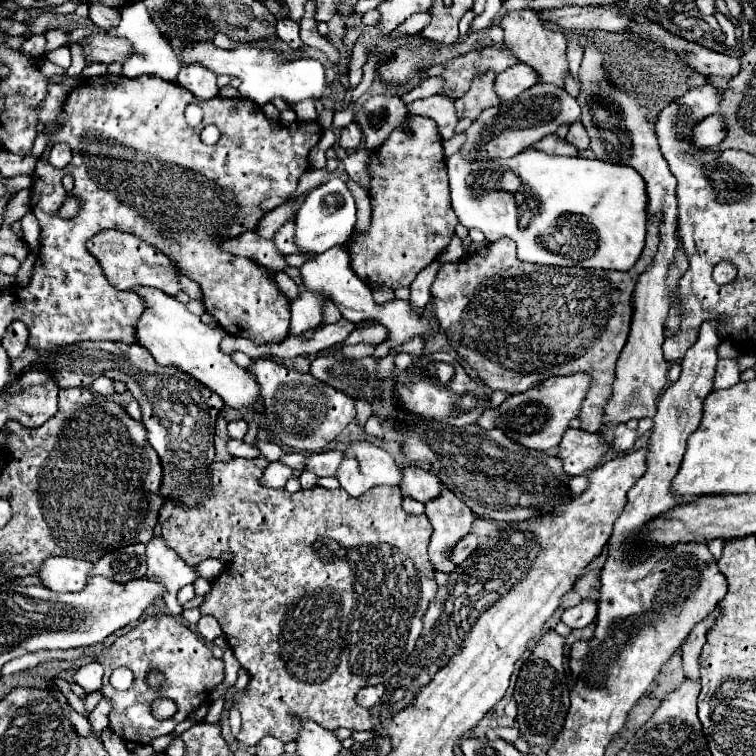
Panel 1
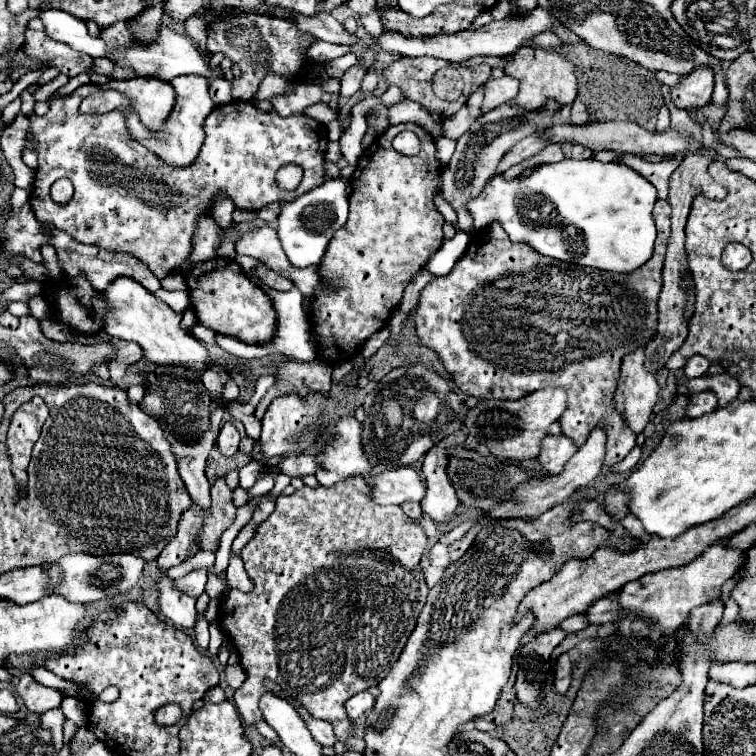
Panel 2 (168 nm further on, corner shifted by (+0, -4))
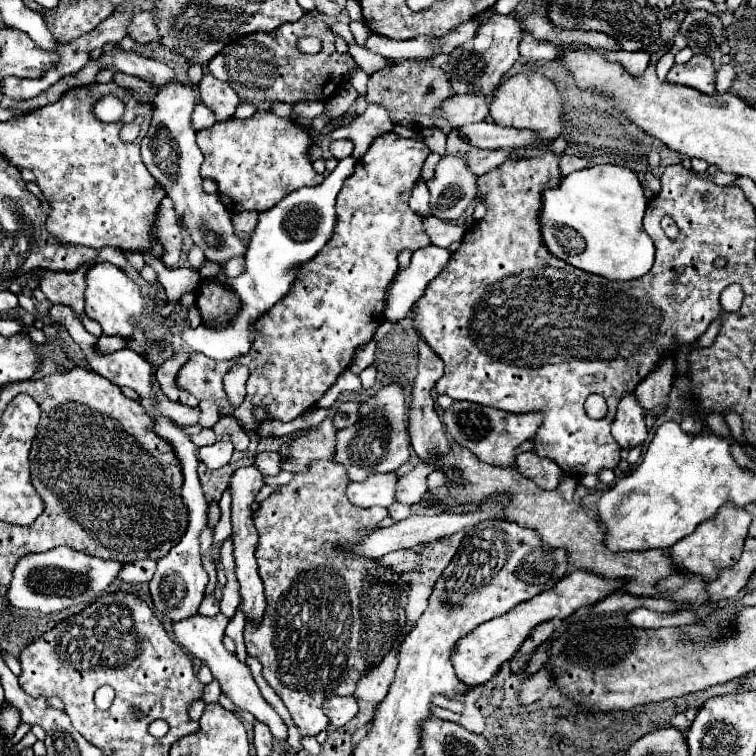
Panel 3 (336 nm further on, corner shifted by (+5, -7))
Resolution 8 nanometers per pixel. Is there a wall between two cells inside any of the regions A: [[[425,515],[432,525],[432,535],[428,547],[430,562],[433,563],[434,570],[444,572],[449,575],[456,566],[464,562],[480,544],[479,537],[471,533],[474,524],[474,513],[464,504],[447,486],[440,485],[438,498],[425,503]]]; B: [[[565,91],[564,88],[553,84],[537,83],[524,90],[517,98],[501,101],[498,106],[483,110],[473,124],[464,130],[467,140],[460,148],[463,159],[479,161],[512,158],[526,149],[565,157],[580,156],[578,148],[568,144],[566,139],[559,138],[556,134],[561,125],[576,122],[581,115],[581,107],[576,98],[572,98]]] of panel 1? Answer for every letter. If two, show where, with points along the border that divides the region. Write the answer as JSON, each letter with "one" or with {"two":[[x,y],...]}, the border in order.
{"A":{"two":[[470,533],[467,533],[448,553],[448,557],[456,565]]},"B":{"two":[[555,134],[544,135],[530,148]]}}

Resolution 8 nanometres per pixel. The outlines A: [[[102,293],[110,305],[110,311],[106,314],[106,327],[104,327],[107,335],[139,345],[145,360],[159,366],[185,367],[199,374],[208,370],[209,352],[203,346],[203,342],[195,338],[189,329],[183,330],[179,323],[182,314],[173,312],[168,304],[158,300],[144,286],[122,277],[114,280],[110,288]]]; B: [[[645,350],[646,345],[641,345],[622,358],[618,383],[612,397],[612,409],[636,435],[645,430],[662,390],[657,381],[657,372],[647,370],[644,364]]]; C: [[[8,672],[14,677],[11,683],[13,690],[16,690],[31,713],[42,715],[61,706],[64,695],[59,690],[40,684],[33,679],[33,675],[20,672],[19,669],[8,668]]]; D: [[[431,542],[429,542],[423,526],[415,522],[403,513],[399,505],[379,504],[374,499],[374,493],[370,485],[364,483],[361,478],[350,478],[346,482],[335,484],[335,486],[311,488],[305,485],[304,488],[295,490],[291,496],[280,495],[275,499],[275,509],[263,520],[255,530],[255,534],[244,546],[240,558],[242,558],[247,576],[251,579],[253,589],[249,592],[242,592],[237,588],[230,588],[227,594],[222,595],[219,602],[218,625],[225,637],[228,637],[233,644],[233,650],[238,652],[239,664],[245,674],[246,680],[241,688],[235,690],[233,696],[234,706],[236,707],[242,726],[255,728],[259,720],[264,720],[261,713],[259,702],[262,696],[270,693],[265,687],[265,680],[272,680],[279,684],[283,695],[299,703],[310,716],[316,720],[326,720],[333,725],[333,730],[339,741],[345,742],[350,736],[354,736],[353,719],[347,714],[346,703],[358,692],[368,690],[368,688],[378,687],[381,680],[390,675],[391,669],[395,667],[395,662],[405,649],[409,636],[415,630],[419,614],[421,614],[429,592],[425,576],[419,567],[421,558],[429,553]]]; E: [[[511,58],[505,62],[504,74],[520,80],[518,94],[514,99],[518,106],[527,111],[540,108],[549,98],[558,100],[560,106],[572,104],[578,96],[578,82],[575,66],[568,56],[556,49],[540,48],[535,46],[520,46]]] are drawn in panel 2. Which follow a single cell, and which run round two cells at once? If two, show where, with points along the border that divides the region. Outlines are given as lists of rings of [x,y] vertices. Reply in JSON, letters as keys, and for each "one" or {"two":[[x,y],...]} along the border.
{"A":"one","B":"one","C":"one","D":"one","E":"one"}

